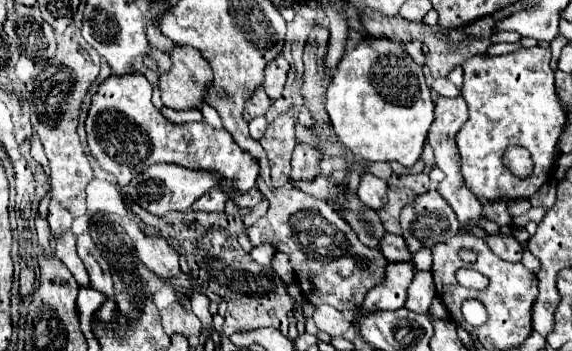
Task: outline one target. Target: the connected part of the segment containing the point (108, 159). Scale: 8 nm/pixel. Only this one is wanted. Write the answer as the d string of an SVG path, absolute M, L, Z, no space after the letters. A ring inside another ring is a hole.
M143 74L127 76L109 76L97 88L91 98L91 106L85 118L85 132L91 156L99 166L117 176L119 182L129 182L135 174L135 150L137 144L143 150L149 150L145 166L159 162L179 164L191 170L205 170L221 176L223 188L233 188L237 192L247 192L255 186L259 166L257 162L239 146L225 130L215 130L207 122L189 122L189 124L171 124L163 114L151 104L151 84Z

